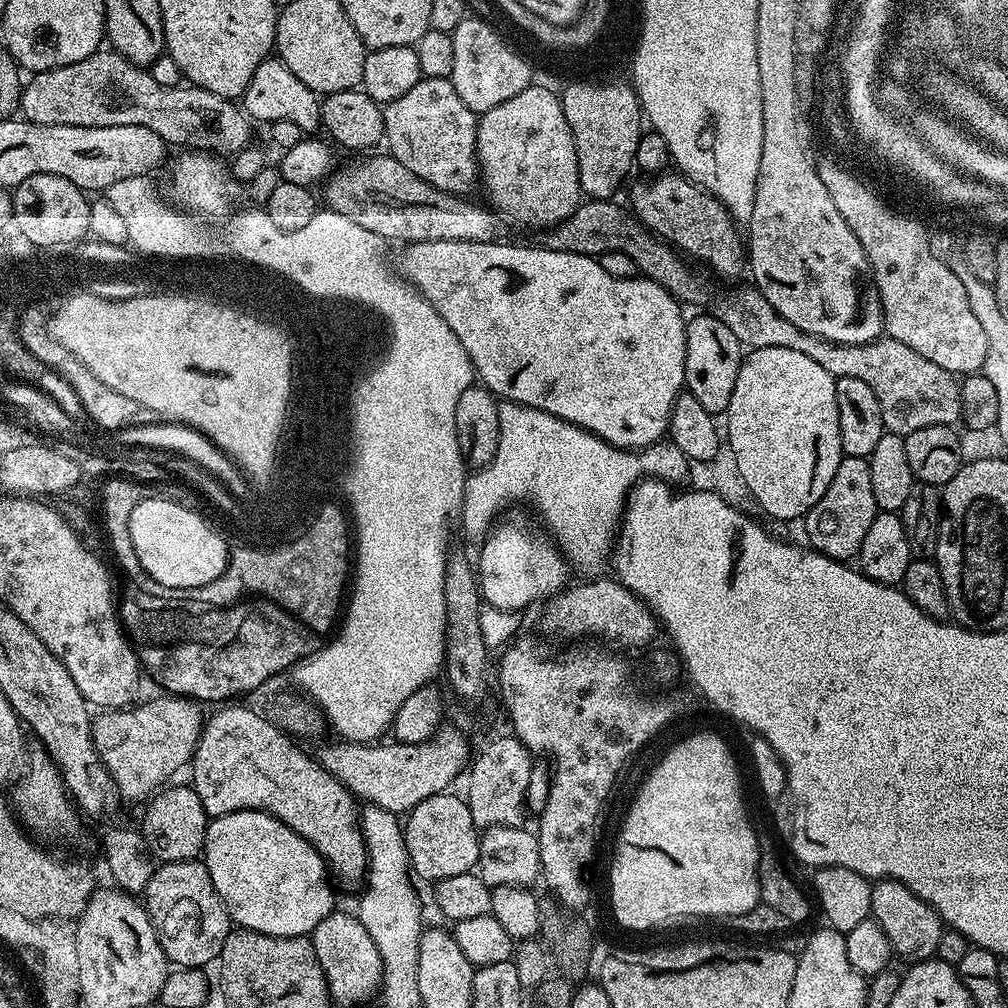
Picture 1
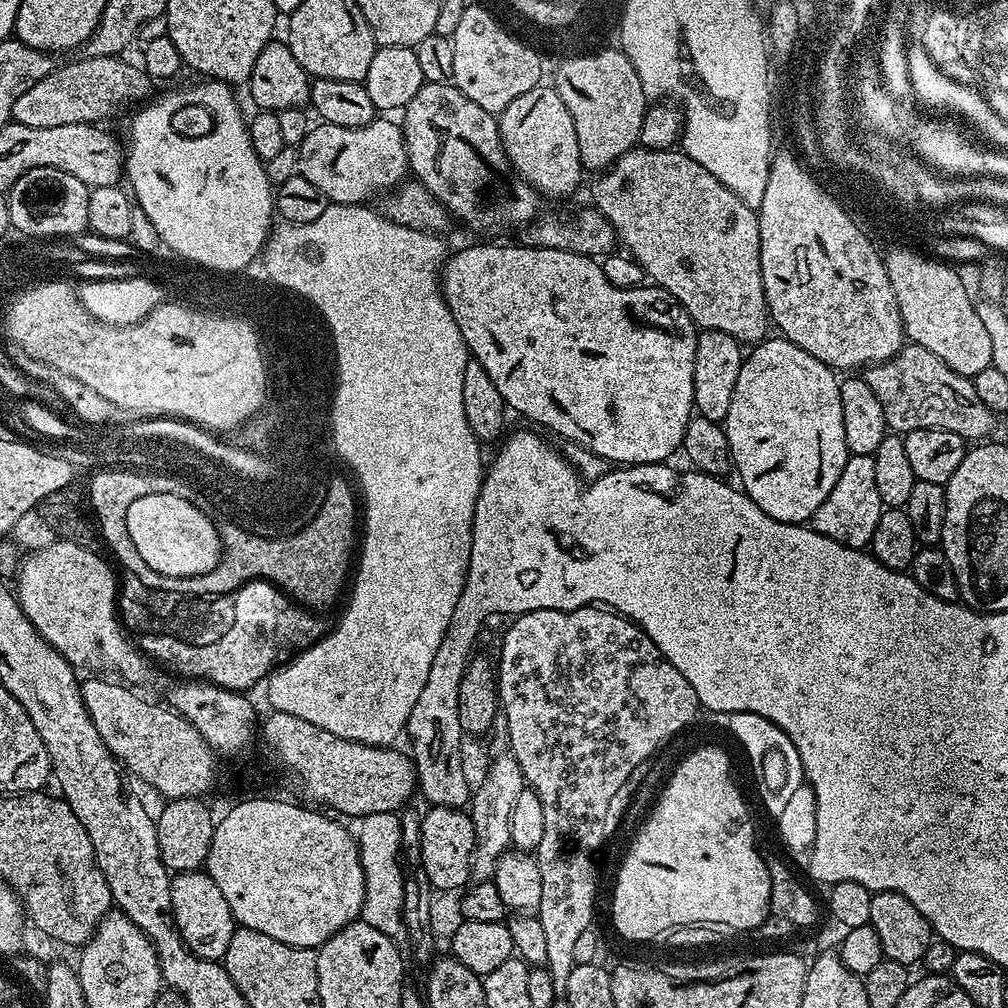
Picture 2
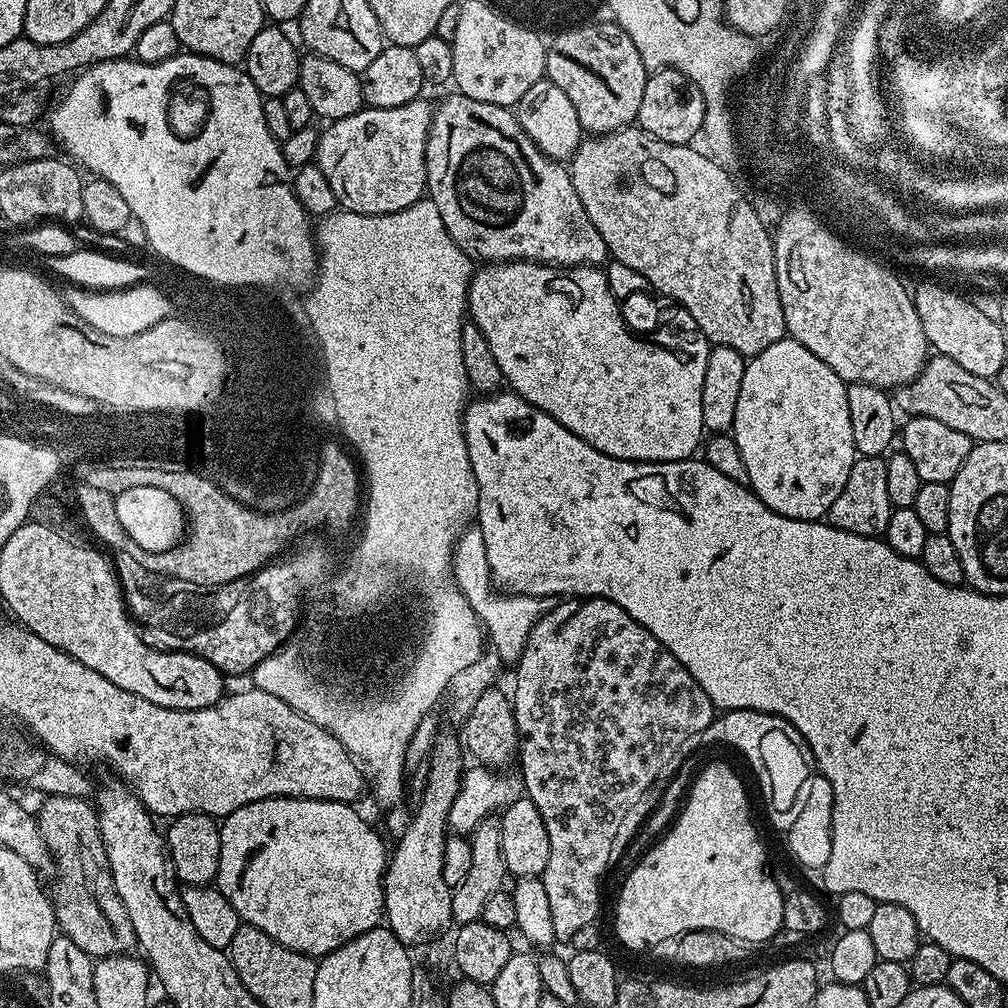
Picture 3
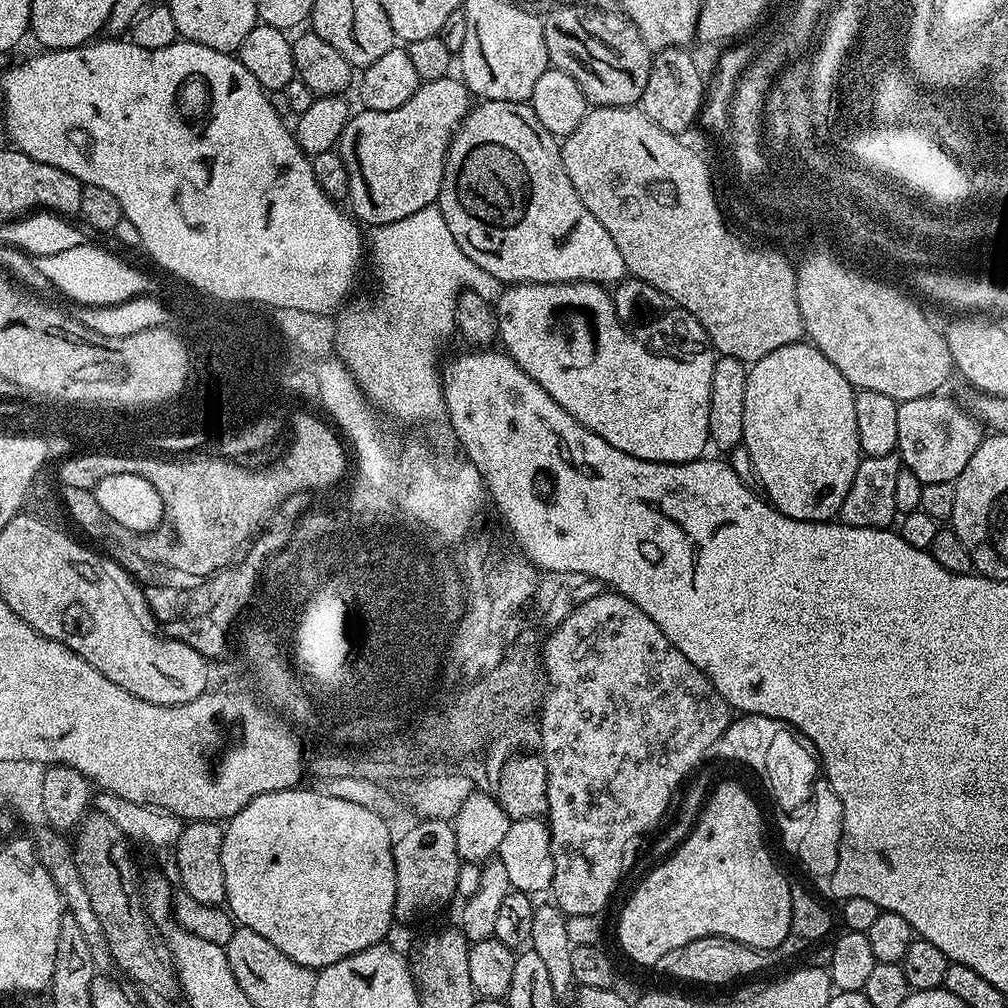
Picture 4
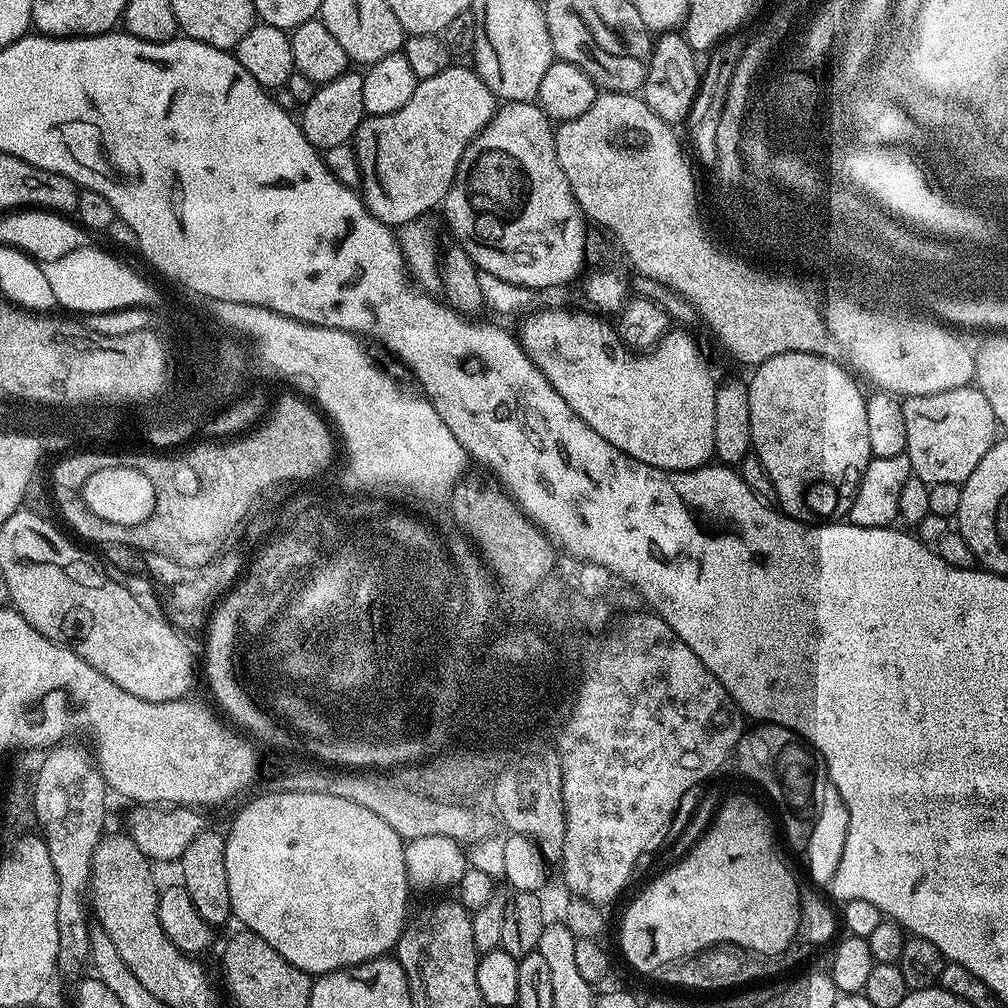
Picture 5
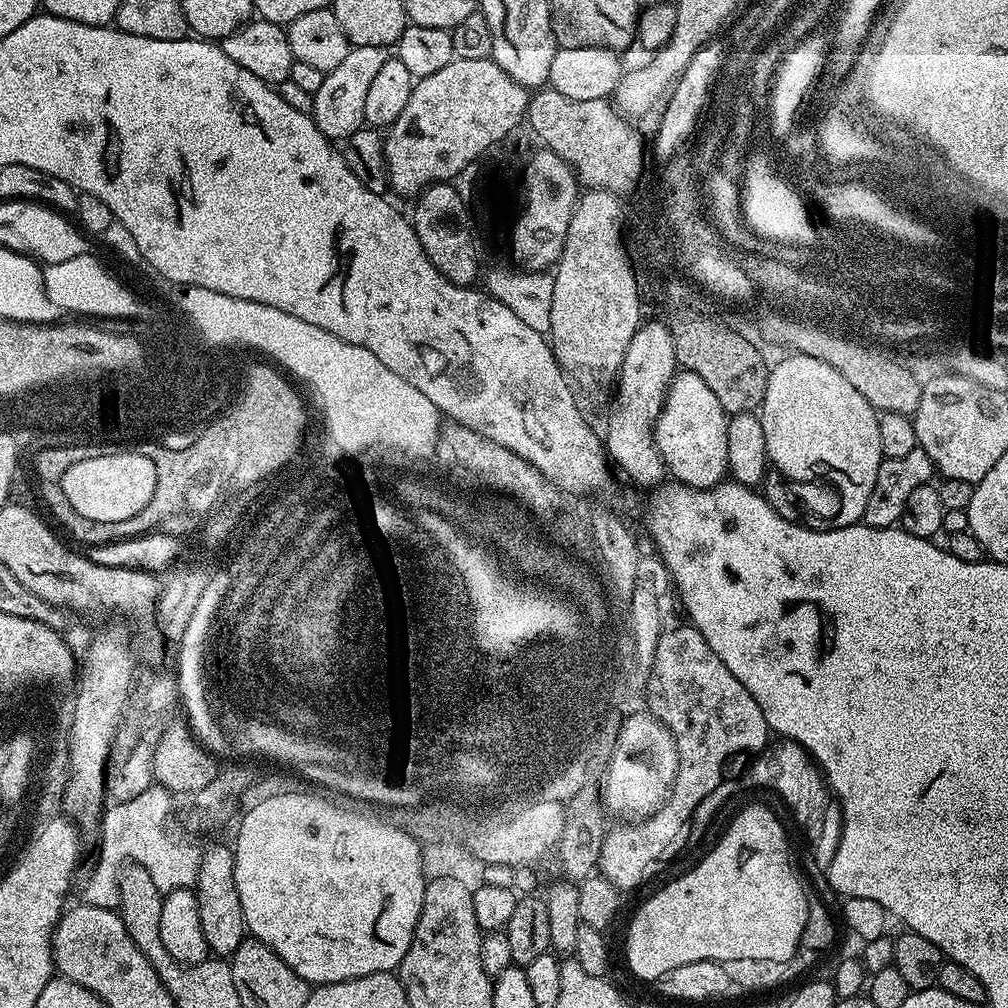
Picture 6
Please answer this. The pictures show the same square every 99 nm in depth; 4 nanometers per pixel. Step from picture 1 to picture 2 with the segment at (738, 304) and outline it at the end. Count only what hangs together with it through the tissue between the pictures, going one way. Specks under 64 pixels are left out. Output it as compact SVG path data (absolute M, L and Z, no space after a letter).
M908 342L900 349L896 356L892 356L889 360L882 361L880 364L869 364L863 369L862 378L870 386L870 390L874 390L874 395L878 397L878 402L882 402L882 414L884 415L884 423L893 433L903 434L913 432L914 430L926 430L933 428L934 430L950 430L954 434L958 434L965 442L980 442L988 436L996 428L997 413L990 410L990 406L986 406L986 402L982 402L982 398L978 398L978 390L974 390L971 379L969 377L958 374L954 370L950 370L950 366L946 366L946 362L942 362L942 358L938 358L938 354L930 354L930 350L926 350L922 346Z

